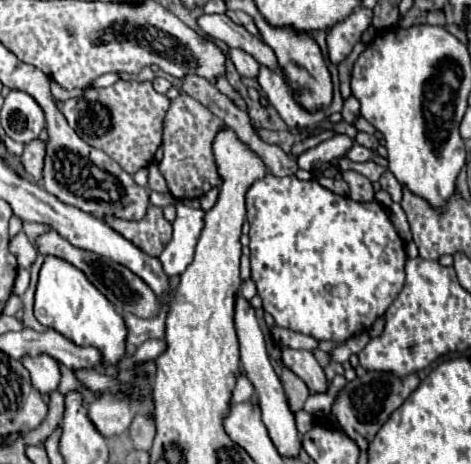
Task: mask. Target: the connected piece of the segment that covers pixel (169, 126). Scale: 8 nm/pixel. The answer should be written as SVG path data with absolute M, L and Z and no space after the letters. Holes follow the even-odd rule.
M180 94L178 98L174 98L170 102L170 108L164 116L164 128L162 128L164 158L160 162L160 172L166 178L170 194L176 196L178 200L200 198L210 188L220 184L220 176L216 174L214 156L212 156L212 148L210 148L214 134L220 126L224 126L224 122L220 118L216 118L198 100L190 98L188 94ZM208 130L212 130L212 132L208 132ZM208 134L212 134L212 136L208 136Z

